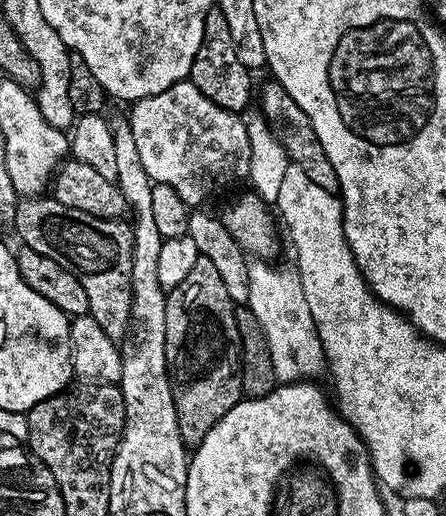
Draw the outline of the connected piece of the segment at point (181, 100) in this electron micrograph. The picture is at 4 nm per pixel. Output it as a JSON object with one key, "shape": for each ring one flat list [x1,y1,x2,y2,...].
{"shape":[[192,82,175,83,162,93,137,99,131,104,130,111,132,115,127,116,127,121,132,126,134,142,138,144,138,158,142,161,142,169,146,169,153,184,170,185,170,189,174,189,174,193,178,193,178,197,182,197,189,208,199,208,211,195,226,190,239,179,247,180,250,140,245,120,235,111,227,111,214,105,214,101,203,95]]}

